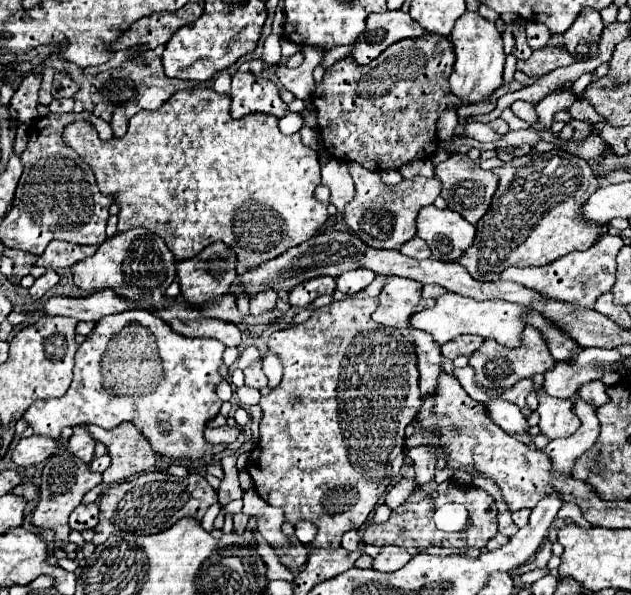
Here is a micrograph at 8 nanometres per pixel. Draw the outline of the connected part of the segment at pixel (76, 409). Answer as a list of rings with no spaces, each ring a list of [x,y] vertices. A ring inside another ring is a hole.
[[[131,309],[115,315],[101,317],[95,323],[95,329],[79,345],[75,355],[73,383],[61,399],[35,401],[23,415],[23,419],[33,427],[37,435],[49,435],[59,439],[63,427],[95,423],[103,429],[115,429],[123,421],[133,423],[139,433],[149,441],[153,453],[171,457],[171,459],[201,459],[225,449],[225,445],[211,445],[203,437],[207,421],[213,419],[221,409],[221,399],[215,393],[215,387],[223,381],[219,367],[223,365],[221,355],[225,345],[213,339],[189,339],[173,333],[159,317],[143,309]],[[169,421],[171,433],[161,433],[159,423]]]

